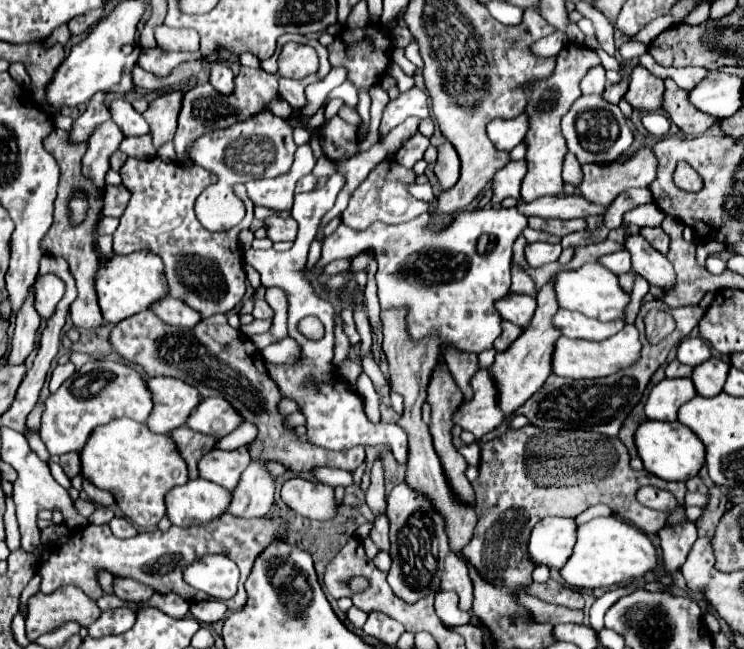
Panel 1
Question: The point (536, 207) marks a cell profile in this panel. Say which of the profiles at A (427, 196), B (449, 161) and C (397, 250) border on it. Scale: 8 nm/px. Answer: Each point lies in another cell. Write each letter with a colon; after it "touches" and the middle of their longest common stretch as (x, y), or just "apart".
A: apart
B: apart
C: touches (520, 212)

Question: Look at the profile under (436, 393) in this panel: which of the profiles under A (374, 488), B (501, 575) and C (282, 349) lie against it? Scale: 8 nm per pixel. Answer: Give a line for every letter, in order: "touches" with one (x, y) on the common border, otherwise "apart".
A: apart
B: touches (473, 493)
C: apart

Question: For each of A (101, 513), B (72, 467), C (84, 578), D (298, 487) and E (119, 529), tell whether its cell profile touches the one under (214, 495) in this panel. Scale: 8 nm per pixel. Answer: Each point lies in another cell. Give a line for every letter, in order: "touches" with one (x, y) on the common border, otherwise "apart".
A: apart
B: apart
C: touches (197, 524)
D: apart
E: apart

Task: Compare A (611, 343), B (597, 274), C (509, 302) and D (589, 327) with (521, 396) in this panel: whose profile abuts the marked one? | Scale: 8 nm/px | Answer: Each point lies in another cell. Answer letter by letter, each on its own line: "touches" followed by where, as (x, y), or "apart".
A: touches (552, 354)
B: touches (555, 294)
C: touches (533, 312)
D: touches (552, 324)

